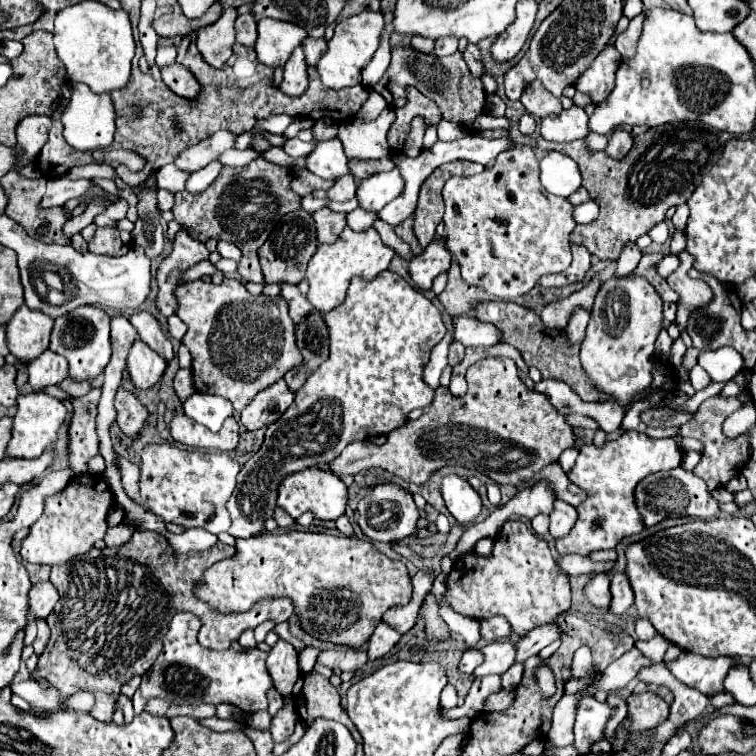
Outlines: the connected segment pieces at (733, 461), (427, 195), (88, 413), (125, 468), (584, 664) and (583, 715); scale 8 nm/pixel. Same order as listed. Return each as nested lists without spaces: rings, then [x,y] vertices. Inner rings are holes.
[[[713,396],[709,400],[705,400],[695,418],[679,428],[681,436],[689,436],[689,438],[697,438],[699,442],[703,442],[703,458],[701,462],[695,466],[693,474],[703,478],[709,486],[709,490],[715,488],[723,488],[731,478],[735,478],[745,464],[749,462],[749,438],[727,438],[723,434],[723,422],[729,414],[733,414],[735,410],[741,408],[741,402],[736,397]]]
[[[441,166],[421,186],[419,202],[417,202],[417,208],[413,214],[413,220],[415,220],[413,230],[415,230],[415,236],[421,244],[421,248],[427,248],[427,244],[433,240],[435,228],[443,218],[441,190],[449,176],[453,176],[453,174],[447,172],[447,166]]]
[[[93,388],[87,396],[73,400],[73,420],[69,428],[71,444],[69,444],[69,462],[71,470],[79,476],[87,472],[87,462],[97,456],[99,438],[95,432],[95,416],[97,416],[97,404],[101,398],[101,388]]]
[[[119,458],[119,468],[121,468],[121,476],[123,476],[123,486],[125,486],[125,492],[137,500],[139,500],[139,488],[137,488],[137,482],[139,482],[139,466],[131,464],[129,460],[125,458]]]
[[[581,646],[579,654],[575,654],[573,658],[573,676],[585,676],[585,674],[599,674],[599,670],[593,668],[589,646]]]
[[[593,696],[583,698],[577,708],[573,748],[579,754],[591,752],[591,746],[603,740],[603,734],[611,716],[613,716],[613,708],[607,702],[597,702]]]

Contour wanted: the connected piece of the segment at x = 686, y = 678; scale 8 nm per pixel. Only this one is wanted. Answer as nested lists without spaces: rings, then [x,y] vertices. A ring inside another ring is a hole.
[[[681,652],[681,658],[675,662],[669,662],[673,676],[681,680],[683,684],[697,688],[699,692],[713,696],[723,692],[723,682],[733,666],[739,662],[731,656],[719,656],[719,658],[705,658],[691,652]]]

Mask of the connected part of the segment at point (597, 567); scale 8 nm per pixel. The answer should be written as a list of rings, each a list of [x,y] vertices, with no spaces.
[[[561,556],[557,564],[559,564],[559,570],[571,576],[579,576],[585,572],[593,572],[593,574],[607,572],[613,566],[613,562],[593,562],[587,556],[585,558],[583,556]]]

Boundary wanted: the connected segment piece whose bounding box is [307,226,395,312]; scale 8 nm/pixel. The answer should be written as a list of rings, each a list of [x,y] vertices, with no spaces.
[[[347,226],[333,244],[321,244],[313,254],[313,258],[309,260],[307,280],[311,288],[307,292],[307,298],[319,312],[329,312],[345,300],[353,276],[363,276],[365,280],[371,280],[379,272],[387,270],[393,258],[395,258],[395,250],[381,242],[381,236],[375,228],[355,232]]]

